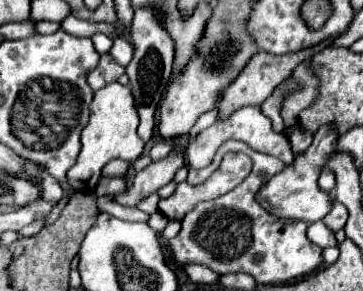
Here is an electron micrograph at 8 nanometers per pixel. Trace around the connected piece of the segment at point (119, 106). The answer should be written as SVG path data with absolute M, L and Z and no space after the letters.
M118 81L98 89L90 103L90 121L82 131L82 151L76 165L68 171L68 181L76 191L92 191L102 177L102 167L110 159L124 159L132 163L142 155L144 141L136 133L138 129L138 111L134 107L134 97L130 87L120 85Z

